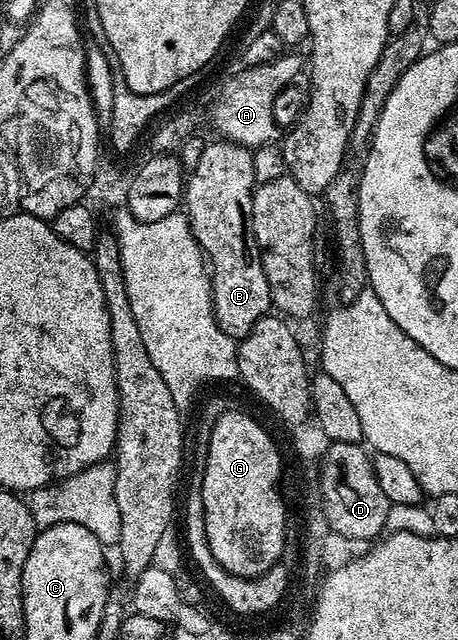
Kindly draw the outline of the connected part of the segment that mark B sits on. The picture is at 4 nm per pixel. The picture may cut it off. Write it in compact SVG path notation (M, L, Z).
M226 140L214 141L208 141L204 145L197 168L193 168L186 175L185 217L209 267L211 307L217 324L221 332L236 340L242 340L253 328L253 324L257 324L257 320L268 317L272 309L269 280L265 280L265 268L259 259L259 249L251 227L253 195L257 183L253 176L253 156L248 147L238 146L236 142Z

